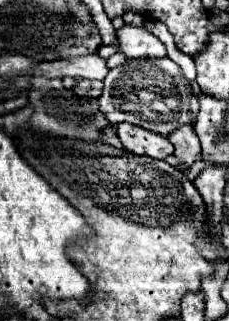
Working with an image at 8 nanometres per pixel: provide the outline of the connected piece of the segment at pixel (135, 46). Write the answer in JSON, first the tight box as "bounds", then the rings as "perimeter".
{"bounds":[117,24,167,58],"perimeter":[[[125,24],[121,30],[117,30],[117,40],[121,44],[121,52],[127,54],[127,58],[165,58],[167,56],[165,44],[147,28]]]}

